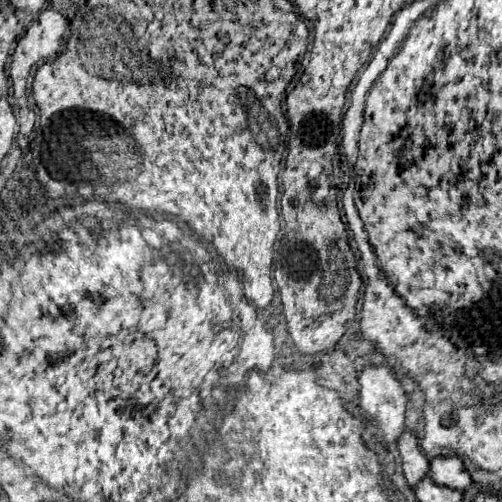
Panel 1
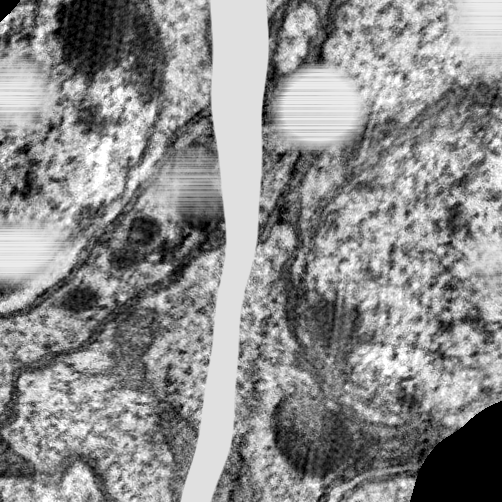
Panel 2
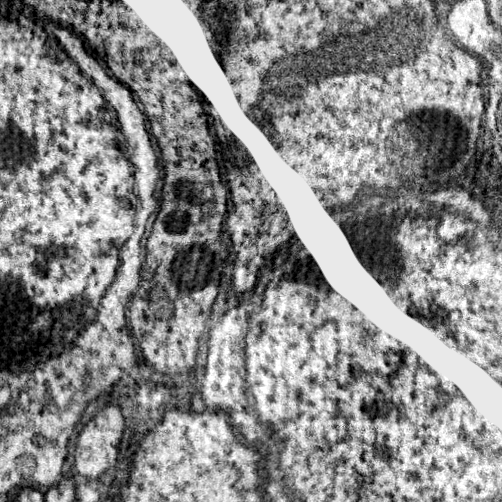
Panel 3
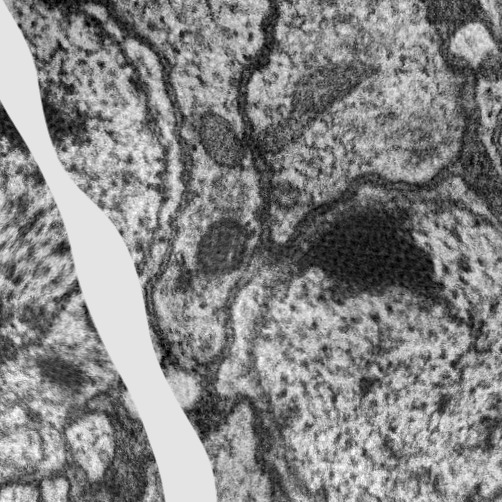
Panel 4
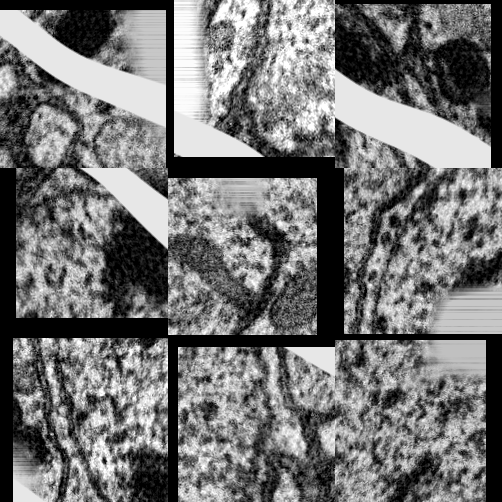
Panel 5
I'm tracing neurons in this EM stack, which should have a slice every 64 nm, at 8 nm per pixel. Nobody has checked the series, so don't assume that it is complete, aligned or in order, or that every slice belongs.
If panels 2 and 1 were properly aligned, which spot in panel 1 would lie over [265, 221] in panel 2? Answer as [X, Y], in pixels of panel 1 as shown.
[276, 283]

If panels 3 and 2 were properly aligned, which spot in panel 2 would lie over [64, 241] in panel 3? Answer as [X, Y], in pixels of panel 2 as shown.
[89, 137]

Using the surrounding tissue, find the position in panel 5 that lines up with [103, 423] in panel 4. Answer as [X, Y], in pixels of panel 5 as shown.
[38, 107]

